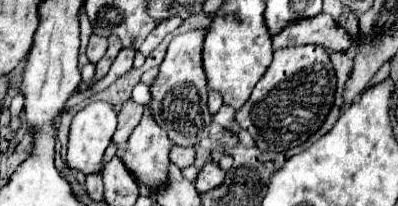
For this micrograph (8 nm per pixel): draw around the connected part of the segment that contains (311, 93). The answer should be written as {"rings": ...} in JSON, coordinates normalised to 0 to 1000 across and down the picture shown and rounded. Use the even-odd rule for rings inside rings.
{"rings":[[[759,218],[698,238],[688,248],[683,316],[643,403],[623,500],[593,539],[593,597],[638,665],[648,723],[709,743],[759,704],[809,617],[839,510],[839,451],[844,354],[809,228]]]}

